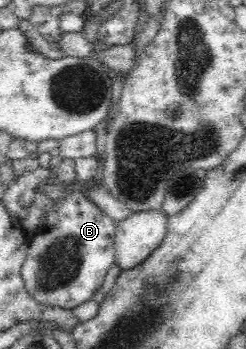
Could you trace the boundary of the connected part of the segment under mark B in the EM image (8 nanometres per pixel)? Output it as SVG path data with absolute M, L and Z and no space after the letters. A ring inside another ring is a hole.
M76 192L54 203L51 210L46 211L42 226L31 236L27 255L20 267L20 277L23 278L26 290L39 303L50 308L72 310L83 301L92 299L93 293L101 287L105 274L115 261L114 233L116 221L103 213L85 194Z

